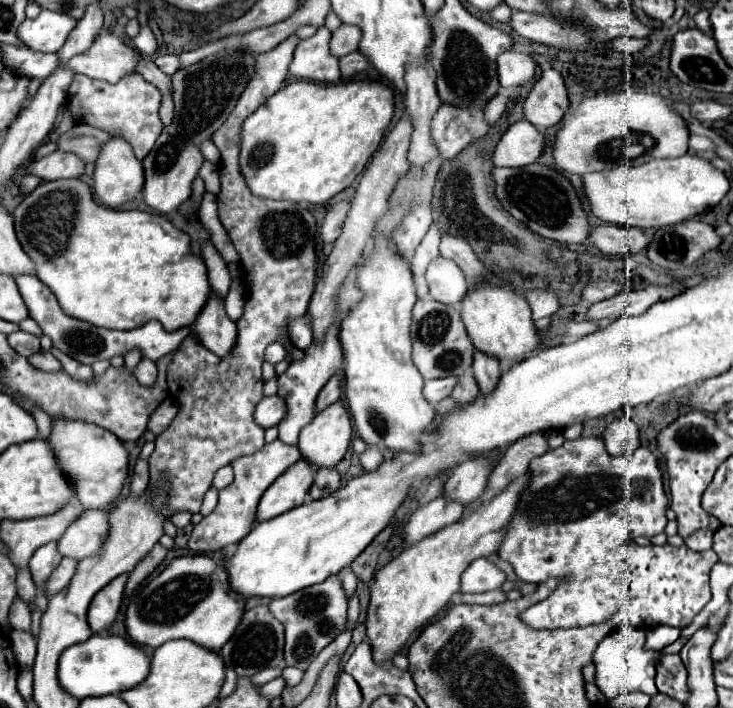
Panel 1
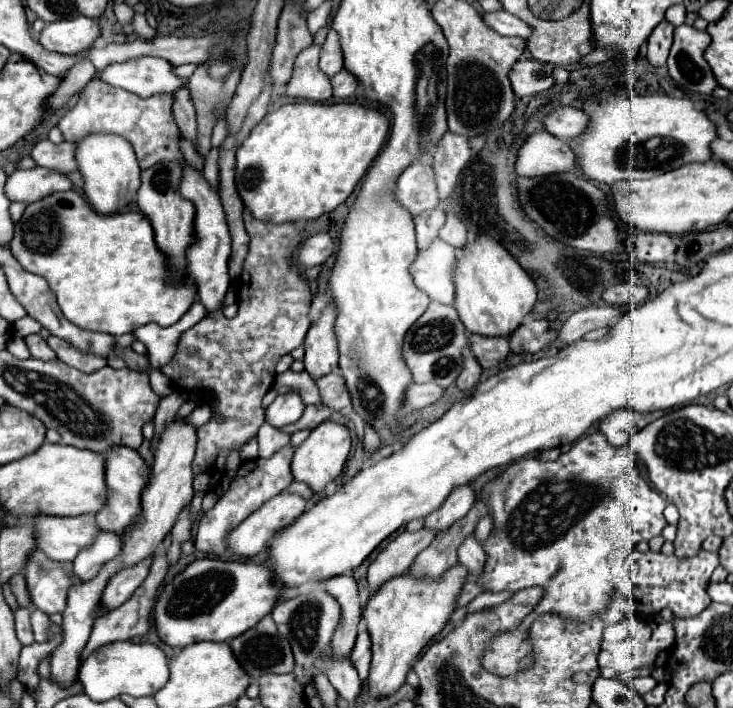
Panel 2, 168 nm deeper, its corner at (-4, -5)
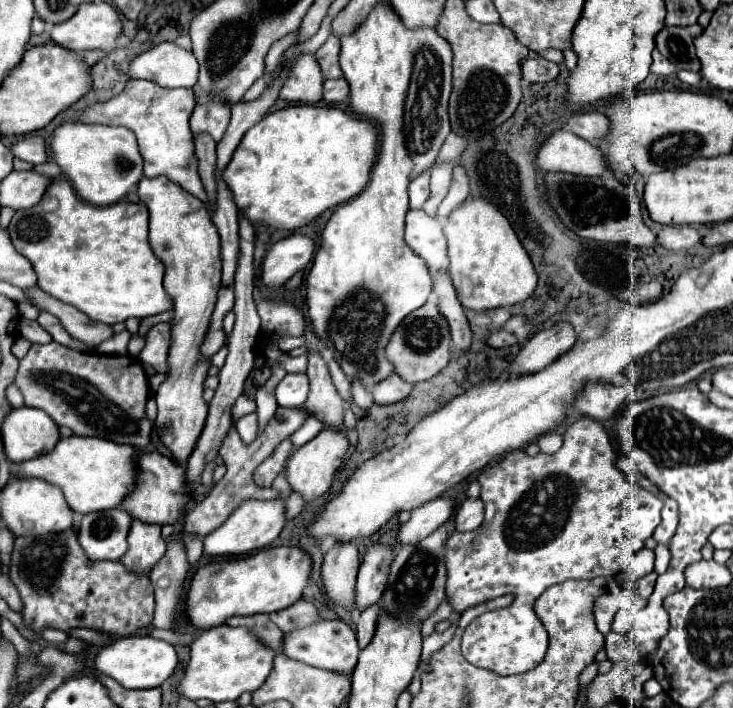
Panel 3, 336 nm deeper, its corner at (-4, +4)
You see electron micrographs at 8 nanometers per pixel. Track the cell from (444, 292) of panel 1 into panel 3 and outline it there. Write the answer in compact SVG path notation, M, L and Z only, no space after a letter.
M409 210L405 218L405 242L427 262L431 274L449 270L447 242L439 220L427 218L423 210Z

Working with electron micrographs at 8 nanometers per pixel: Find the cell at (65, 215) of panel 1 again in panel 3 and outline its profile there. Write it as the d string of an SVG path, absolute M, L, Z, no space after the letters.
M55 178L41 202L29 210L17 210L9 224L9 238L17 252L21 252L37 272L37 286L55 296L61 302L67 302L87 314L93 322L117 324L125 322L131 316L145 318L165 310L171 310L173 302L163 290L163 262L153 254L147 240L147 206L117 202L113 206L93 206L77 198L73 186Z

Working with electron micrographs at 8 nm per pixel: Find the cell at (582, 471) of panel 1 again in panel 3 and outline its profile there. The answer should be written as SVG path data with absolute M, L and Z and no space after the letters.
M583 416L565 430L563 446L555 454L539 452L537 456L529 456L523 450L515 450L479 472L477 480L481 485L481 500L485 502L485 520L473 532L463 534L455 530L445 542L447 602L453 612L461 614L479 602L498 596L511 594L514 600L511 606L481 614L467 626L461 648L471 664L503 676L521 674L537 666L547 652L545 626L533 612L533 604L541 592L565 580L613 577L621 572L621 562L631 559L630 555L639 552L645 546L645 540L653 536L661 522L663 502L651 492L631 484L623 470L615 468L615 458L605 428Z

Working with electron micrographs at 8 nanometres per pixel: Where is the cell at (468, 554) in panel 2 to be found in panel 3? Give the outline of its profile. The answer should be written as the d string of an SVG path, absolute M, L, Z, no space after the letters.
M465 498L455 510L455 528L461 532L477 530L483 522L483 502L481 498Z

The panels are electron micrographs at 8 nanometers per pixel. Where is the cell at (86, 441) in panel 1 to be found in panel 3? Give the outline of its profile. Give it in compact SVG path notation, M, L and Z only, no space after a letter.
M143 452L139 454L139 474L135 490L123 500L119 508L129 510L129 514L141 522L153 522L153 524L175 524L185 506L189 504L189 484L185 476L185 466L179 466L167 456L161 456L159 452Z

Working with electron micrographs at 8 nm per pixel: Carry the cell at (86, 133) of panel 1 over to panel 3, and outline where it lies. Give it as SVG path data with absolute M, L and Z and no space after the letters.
M37 134L23 136L11 146L11 150L17 158L21 158L33 166L47 162L47 144L45 144L43 136L37 136Z

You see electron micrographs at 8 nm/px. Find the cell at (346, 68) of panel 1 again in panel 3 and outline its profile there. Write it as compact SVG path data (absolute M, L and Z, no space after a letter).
M345 78L325 80L325 84L323 84L323 100L327 104L343 102L343 100L347 100L347 94L349 94L349 84L345 82Z

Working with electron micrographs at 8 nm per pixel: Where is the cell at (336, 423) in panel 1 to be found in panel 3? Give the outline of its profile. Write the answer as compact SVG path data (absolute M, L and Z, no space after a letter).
M323 428L317 438L313 438L311 442L307 442L305 446L293 452L293 456L287 462L287 482L293 488L293 492L299 492L303 496L305 504L323 496L331 488L333 474L341 466L347 448L349 448L349 442L341 432Z

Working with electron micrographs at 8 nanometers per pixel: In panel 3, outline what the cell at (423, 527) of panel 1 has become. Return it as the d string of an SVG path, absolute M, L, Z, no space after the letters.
M375 544L367 550L357 574L357 590L355 590L357 612L363 612L367 606L377 604L381 600L393 558L395 558L393 548L385 544Z

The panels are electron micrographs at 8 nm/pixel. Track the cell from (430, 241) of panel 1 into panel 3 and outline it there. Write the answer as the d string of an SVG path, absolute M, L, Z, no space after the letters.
M425 170L423 174L419 174L411 184L409 184L409 202L411 208L421 210L423 204L429 198L429 170Z

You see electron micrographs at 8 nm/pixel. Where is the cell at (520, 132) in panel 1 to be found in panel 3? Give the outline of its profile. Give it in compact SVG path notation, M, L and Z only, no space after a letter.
M557 130L543 142L537 156L537 166L543 172L567 172L577 176L605 176L609 174L603 152L567 130Z

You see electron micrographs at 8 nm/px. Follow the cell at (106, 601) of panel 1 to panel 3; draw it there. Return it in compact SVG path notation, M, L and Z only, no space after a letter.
M133 520L127 542L129 550L121 558L121 562L139 574L151 572L151 568L163 558L167 550L167 544L161 536L161 526L145 524L141 520Z

